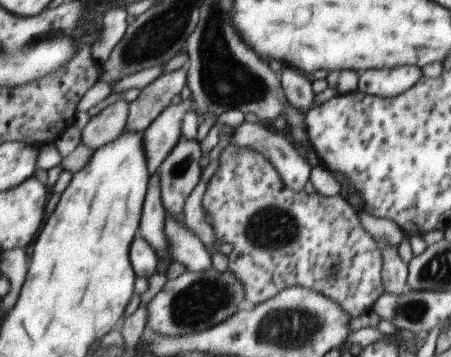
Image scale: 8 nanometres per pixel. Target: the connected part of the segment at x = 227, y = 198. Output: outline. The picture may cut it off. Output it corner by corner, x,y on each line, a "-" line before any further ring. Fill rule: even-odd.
230,143
219,156
220,166
208,182
202,209
212,219
218,242
229,252
229,270
242,281
244,297
258,305
274,299
289,287
303,287
332,300
350,317
358,317
380,300
382,254
372,236
364,230
356,210
340,194
327,198
318,194
295,192
279,176
269,158
252,148

